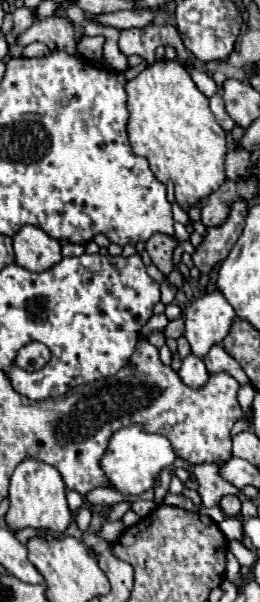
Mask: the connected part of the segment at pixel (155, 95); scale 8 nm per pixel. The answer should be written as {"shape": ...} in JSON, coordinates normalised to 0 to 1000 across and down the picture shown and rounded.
{"shape":[[[642,96],[596,100],[496,133],[481,146],[504,246],[573,266],[573,279],[612,302],[665,302],[681,339],[719,349],[758,332],[827,319],[865,302],[865,216],[827,203],[796,159],[758,150],[704,106]]]}

